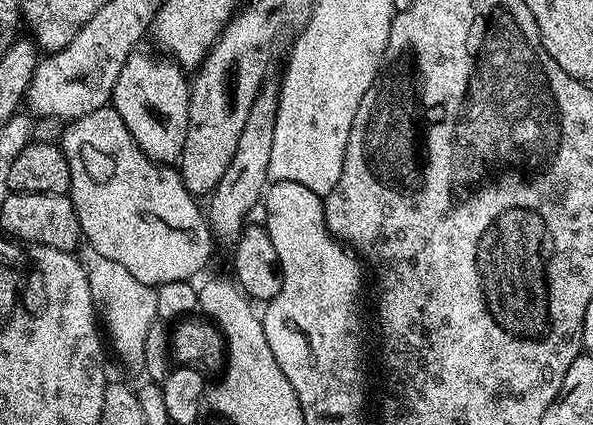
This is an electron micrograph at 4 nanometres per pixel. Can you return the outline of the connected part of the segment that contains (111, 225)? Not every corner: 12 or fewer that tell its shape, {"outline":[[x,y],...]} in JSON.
{"outline":[[115,109],[61,148],[82,240],[154,287],[191,281],[213,238],[178,168]]}

